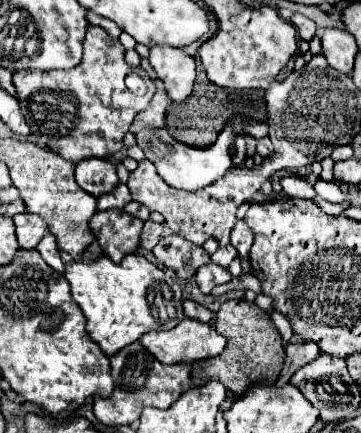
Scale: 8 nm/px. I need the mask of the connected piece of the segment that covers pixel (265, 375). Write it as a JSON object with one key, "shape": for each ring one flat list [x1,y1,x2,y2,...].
{"shape":[[228,300,216,312,214,328,218,330,218,334,222,334,228,340,226,350,224,354,220,354,220,358,210,358,210,360,192,364,194,386,200,388,210,380,218,380,232,394,242,396,250,384,260,382,260,384,272,386,278,380,284,358,286,358,284,342,280,338,278,328,270,320,270,316,266,316,266,312,262,312,256,304,246,302,246,300]]}

